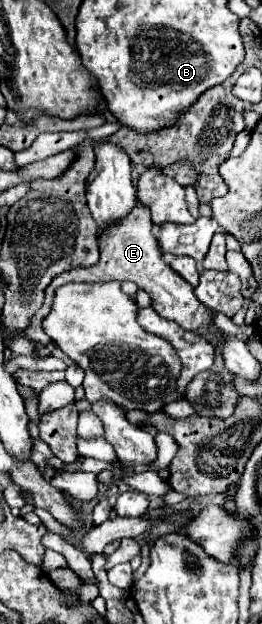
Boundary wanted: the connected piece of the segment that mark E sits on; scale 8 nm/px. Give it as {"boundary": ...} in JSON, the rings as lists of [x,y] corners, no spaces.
{"boundary":[[[139,202],[137,206],[133,208],[133,212],[119,224],[107,228],[107,234],[101,234],[99,238],[99,248],[101,248],[101,260],[97,266],[91,266],[91,268],[73,268],[69,272],[63,272],[59,278],[55,278],[47,290],[45,290],[45,302],[43,302],[43,308],[33,316],[31,320],[31,326],[25,330],[25,336],[37,344],[43,344],[47,346],[49,344],[49,338],[47,334],[43,332],[43,318],[49,314],[51,306],[53,306],[53,298],[55,298],[55,290],[63,284],[69,284],[69,282],[109,282],[109,280],[115,280],[115,282],[125,282],[125,280],[131,280],[135,282],[141,290],[145,290],[149,296],[151,296],[151,302],[153,302],[153,310],[161,316],[161,318],[167,318],[171,322],[177,322],[179,326],[183,326],[183,330],[191,330],[195,334],[199,334],[199,330],[207,330],[207,326],[213,326],[213,312],[203,306],[195,294],[193,294],[193,286],[189,282],[185,282],[179,274],[175,274],[165,262],[163,262],[163,256],[161,256],[161,250],[159,250],[159,244],[157,244],[157,238],[153,236],[151,232],[153,228],[153,222],[151,222],[151,216],[149,216],[149,210],[143,208]]]}

